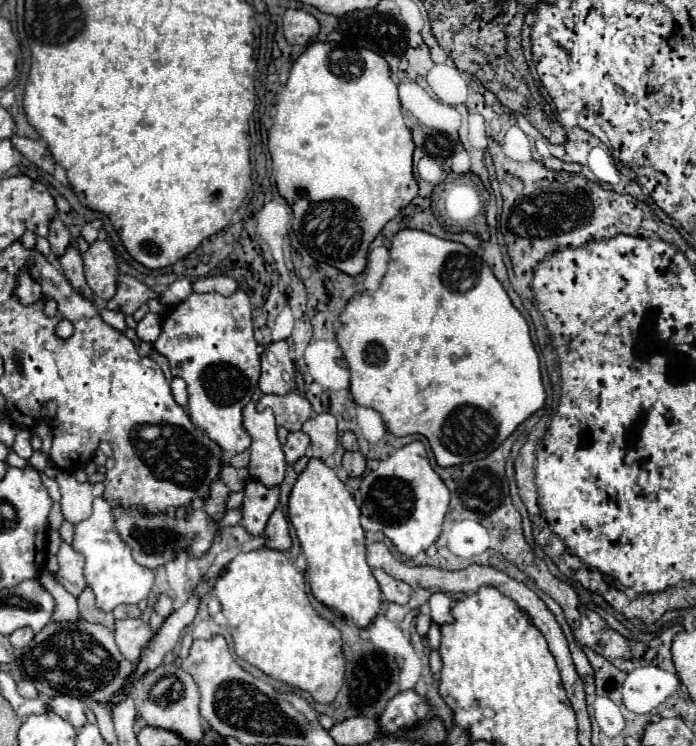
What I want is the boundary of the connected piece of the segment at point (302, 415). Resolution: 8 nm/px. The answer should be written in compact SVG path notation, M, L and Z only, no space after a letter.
M290 391L286 395L262 395L256 409L264 411L266 407L274 411L276 425L288 431L300 431L304 421L312 417L312 405L296 391Z

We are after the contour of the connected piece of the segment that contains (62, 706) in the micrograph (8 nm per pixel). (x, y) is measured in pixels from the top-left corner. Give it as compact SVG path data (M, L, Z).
M54 695L48 699L48 707L52 713L60 715L62 719L70 721L76 729L82 727L86 723L86 715L84 715L84 703L76 697L68 697L68 695Z

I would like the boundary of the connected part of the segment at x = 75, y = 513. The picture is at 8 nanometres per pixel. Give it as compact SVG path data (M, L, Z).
M60 471L56 483L62 493L62 515L70 523L88 519L92 513L92 501L104 497L104 483L78 483L70 471Z

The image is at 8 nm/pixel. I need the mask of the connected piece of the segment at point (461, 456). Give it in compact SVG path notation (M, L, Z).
M416 229L398 231L390 245L390 263L388 263L388 271L386 271L380 287L376 291L364 291L364 293L356 295L354 299L350 299L338 321L340 321L340 325L336 331L336 341L342 347L342 353L348 361L350 391L352 391L354 401L362 407L370 407L370 409L378 411L382 415L388 431L394 433L396 437L412 435L412 433L424 435L428 439L428 443L434 451L436 463L440 467L452 467L452 465L468 463L468 461L480 461L480 457L488 457L488 453L492 453L492 449L496 449L496 445L502 445L504 439L510 437L520 423L524 423L532 413L536 413L544 405L546 393L542 387L538 353L530 339L530 329L528 329L526 319L512 305L508 293L500 285L500 281L492 275L490 267L462 243L446 241L446 239L434 237L426 231L416 231Z

